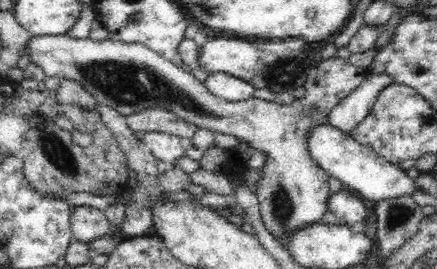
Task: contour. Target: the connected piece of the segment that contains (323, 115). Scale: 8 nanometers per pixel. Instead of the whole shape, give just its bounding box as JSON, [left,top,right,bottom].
[25,35,368,248]

